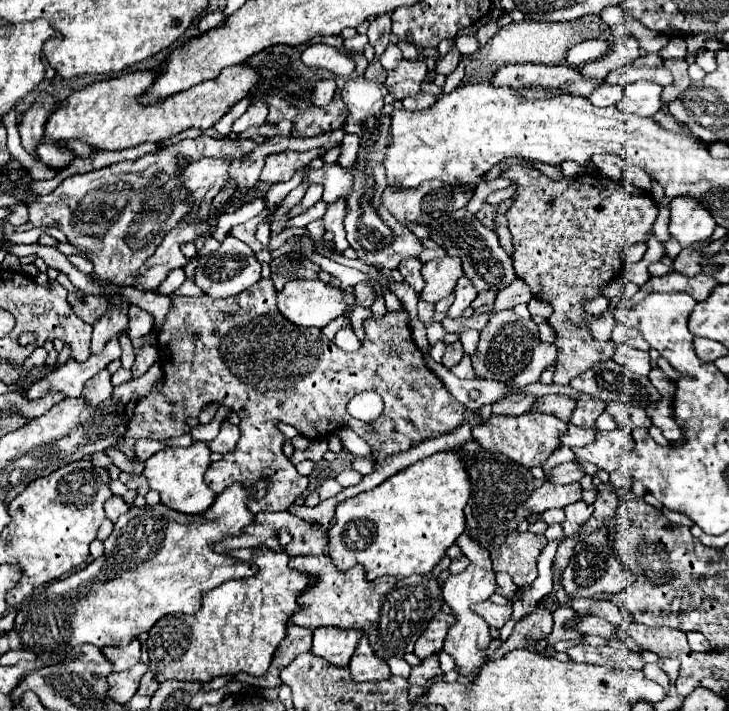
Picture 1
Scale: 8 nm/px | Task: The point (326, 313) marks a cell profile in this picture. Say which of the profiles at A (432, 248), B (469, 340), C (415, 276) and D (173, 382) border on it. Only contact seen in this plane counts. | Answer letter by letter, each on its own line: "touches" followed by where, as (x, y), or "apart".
A: apart
B: apart
C: apart
D: touches (291, 320)

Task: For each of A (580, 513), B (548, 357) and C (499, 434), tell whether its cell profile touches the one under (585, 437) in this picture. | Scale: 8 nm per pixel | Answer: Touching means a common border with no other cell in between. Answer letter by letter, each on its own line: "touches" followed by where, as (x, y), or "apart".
A: apart
B: apart
C: touches (561, 432)

